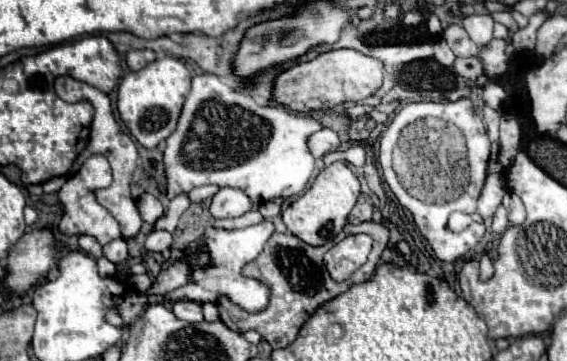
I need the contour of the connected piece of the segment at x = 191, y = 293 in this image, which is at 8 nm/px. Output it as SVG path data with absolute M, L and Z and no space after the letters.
M270 221L246 227L246 229L236 229L236 231L222 231L222 229L208 229L208 247L210 247L210 265L204 267L204 273L198 273L198 269L192 271L190 281L170 293L166 293L166 297L170 301L180 301L180 299L188 299L188 301L196 301L196 303L208 303L208 301L216 301L220 295L230 297L236 305L244 307L246 311L260 311L264 309L264 305L268 303L268 289L264 285L258 285L258 281L254 279L246 279L242 275L242 267L252 261L254 257L258 257L258 253L262 251L264 243L272 237L274 233L274 225Z

